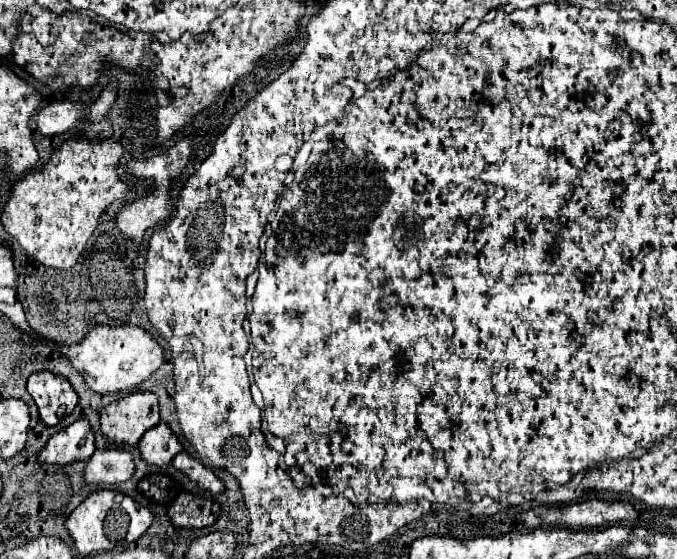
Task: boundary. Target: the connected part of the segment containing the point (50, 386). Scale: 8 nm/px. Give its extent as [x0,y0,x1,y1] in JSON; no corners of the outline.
[32,374,78,426]

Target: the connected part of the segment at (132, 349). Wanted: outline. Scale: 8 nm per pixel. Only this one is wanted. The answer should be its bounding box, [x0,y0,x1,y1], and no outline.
[80,324,164,394]

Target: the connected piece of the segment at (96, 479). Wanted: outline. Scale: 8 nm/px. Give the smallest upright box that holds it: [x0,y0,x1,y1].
[84,450,134,484]

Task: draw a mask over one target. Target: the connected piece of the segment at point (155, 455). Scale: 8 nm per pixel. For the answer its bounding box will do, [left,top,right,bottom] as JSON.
[138,422,184,466]

